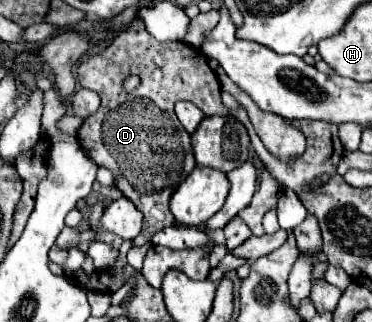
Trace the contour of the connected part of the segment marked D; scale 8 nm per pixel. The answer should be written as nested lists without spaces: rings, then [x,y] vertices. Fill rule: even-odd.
[[[135,19],[127,31],[119,33],[111,47],[87,59],[77,69],[81,87],[95,91],[101,97],[101,107],[89,115],[79,129],[81,147],[95,159],[99,167],[107,167],[115,177],[115,187],[143,211],[143,231],[133,239],[133,247],[151,243],[151,237],[175,225],[175,217],[169,211],[169,197],[183,181],[185,159],[187,175],[195,167],[191,137],[181,127],[173,105],[181,99],[195,103],[205,115],[229,115],[219,103],[219,81],[207,65],[207,57],[181,41],[159,43],[155,41],[141,19]],[[137,75],[141,79],[135,91],[123,89],[123,79]]]

